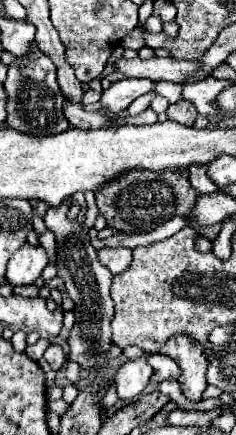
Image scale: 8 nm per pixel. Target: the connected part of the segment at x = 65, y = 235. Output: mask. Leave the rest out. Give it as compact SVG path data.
M68 198L60 206L50 206L48 212L44 214L44 222L46 222L46 228L56 234L58 278L64 280L66 292L70 300L74 302L76 324L68 336L68 344L70 344L68 360L78 362L80 368L92 376L94 372L106 368L104 354L110 350L110 344L112 344L112 326L110 326L114 318L114 302L110 298L112 274L106 266L100 264L96 248L92 246L92 240L90 240L90 228L86 228L84 220L68 218L68 210L72 202L74 200Z

